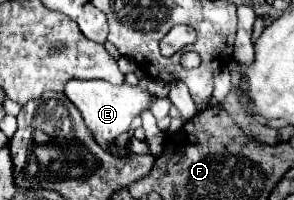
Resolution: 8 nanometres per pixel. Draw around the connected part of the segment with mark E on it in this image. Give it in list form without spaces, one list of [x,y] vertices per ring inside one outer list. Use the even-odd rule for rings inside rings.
[[[71,80],[67,82],[63,92],[79,108],[87,128],[93,132],[97,144],[105,152],[109,152],[109,148],[117,142],[117,138],[131,128],[131,122],[137,116],[141,116],[145,110],[151,108],[151,98],[153,98],[149,90],[141,90],[139,86],[129,86],[129,84],[115,86],[105,80],[87,80],[87,82]]]

